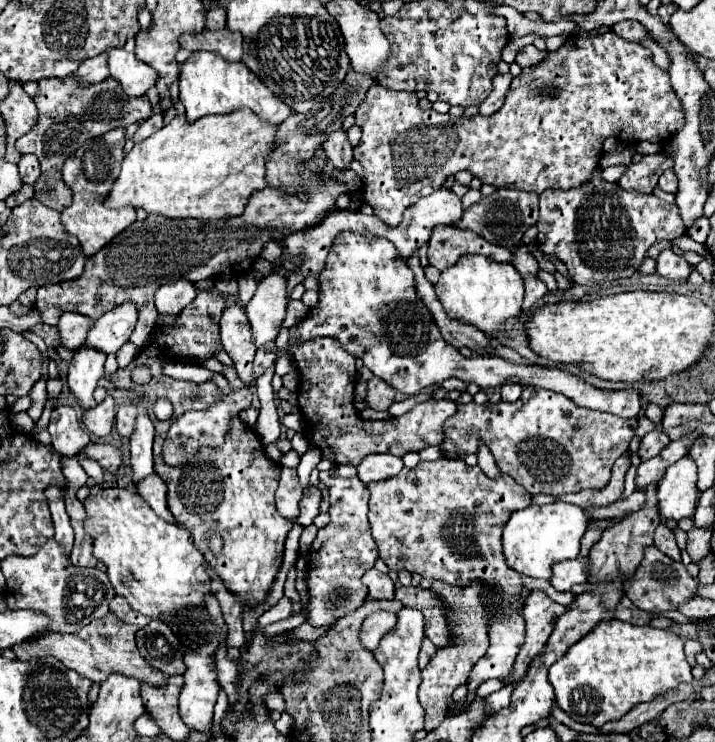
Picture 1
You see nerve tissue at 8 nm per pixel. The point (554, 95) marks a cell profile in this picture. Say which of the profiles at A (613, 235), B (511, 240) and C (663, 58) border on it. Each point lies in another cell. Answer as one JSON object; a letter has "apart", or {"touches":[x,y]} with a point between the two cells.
{"A":{"touches":[569,188]},"B":{"touches":[519,189]},"C":{"touches":[652,57]}}

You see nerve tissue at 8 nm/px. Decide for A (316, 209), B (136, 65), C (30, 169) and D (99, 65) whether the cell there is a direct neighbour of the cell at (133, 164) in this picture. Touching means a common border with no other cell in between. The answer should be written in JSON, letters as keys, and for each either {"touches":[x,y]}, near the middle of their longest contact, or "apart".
{"A":{"touches":[218,219]},"B":"apart","C":"apart","D":"apart"}

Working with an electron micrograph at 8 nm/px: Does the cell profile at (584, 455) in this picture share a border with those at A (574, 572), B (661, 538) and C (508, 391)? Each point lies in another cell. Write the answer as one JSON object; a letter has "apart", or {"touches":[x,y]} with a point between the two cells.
{"A":"apart","B":"apart","C":{"touches":[516,400]}}

